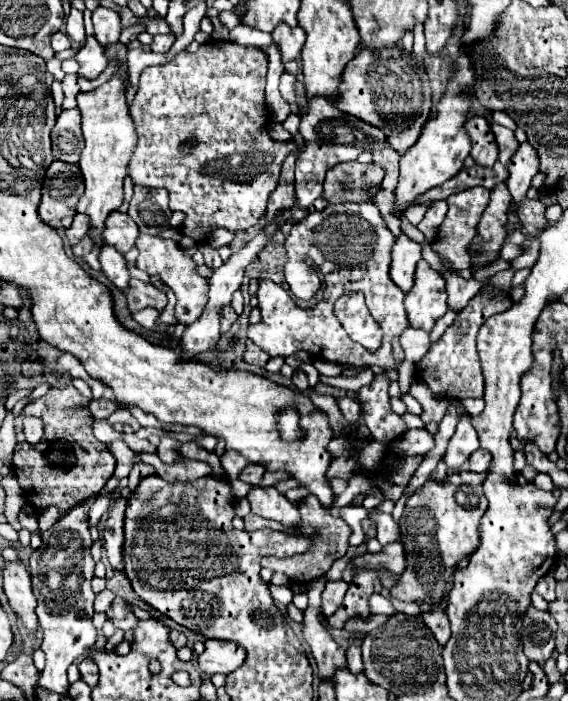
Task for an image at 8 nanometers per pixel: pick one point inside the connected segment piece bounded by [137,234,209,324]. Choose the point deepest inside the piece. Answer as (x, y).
(157, 256)

